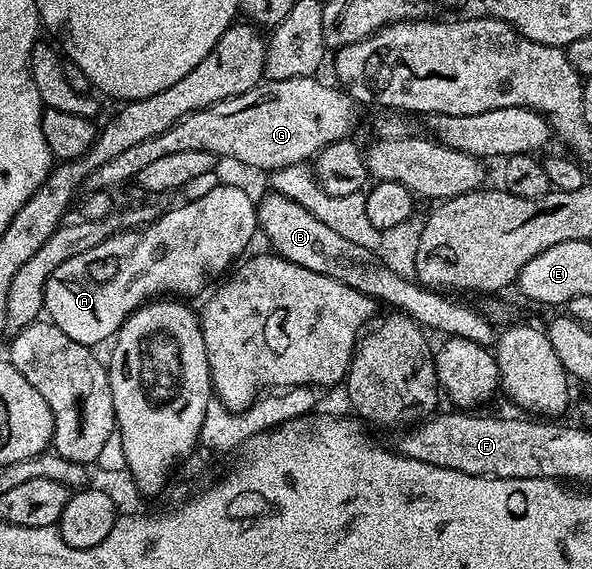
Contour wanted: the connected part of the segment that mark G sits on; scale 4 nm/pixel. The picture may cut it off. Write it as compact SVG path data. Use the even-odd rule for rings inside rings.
M317 76L263 80L262 84L252 87L252 91L244 91L244 95L212 103L212 107L204 107L180 119L180 123L168 127L164 135L152 135L152 139L135 143L128 151L116 155L116 159L108 159L108 163L96 167L85 179L85 192L114 191L125 181L133 182L155 159L176 151L208 151L216 159L240 159L240 163L251 170L277 171L309 162L324 146L347 140L353 134L350 132L358 121L359 112L349 92L318 80Z

